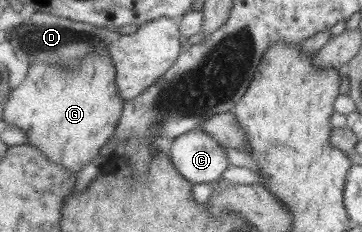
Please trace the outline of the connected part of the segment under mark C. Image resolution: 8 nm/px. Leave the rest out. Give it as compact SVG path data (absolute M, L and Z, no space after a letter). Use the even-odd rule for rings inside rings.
M193 129L174 137L167 154L171 165L189 183L210 183L218 180L229 164L224 149L206 133Z

